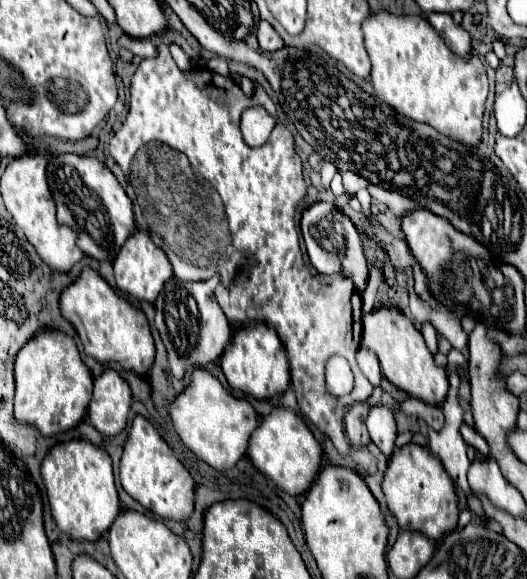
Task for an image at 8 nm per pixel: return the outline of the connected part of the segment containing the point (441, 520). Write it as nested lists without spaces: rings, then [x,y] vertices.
[[[408,443],[394,449],[388,469],[384,473],[382,491],[388,509],[394,513],[400,529],[422,531],[428,539],[438,541],[440,537],[452,533],[458,523],[458,501],[452,479],[446,475],[442,463],[432,455],[428,447]]]

